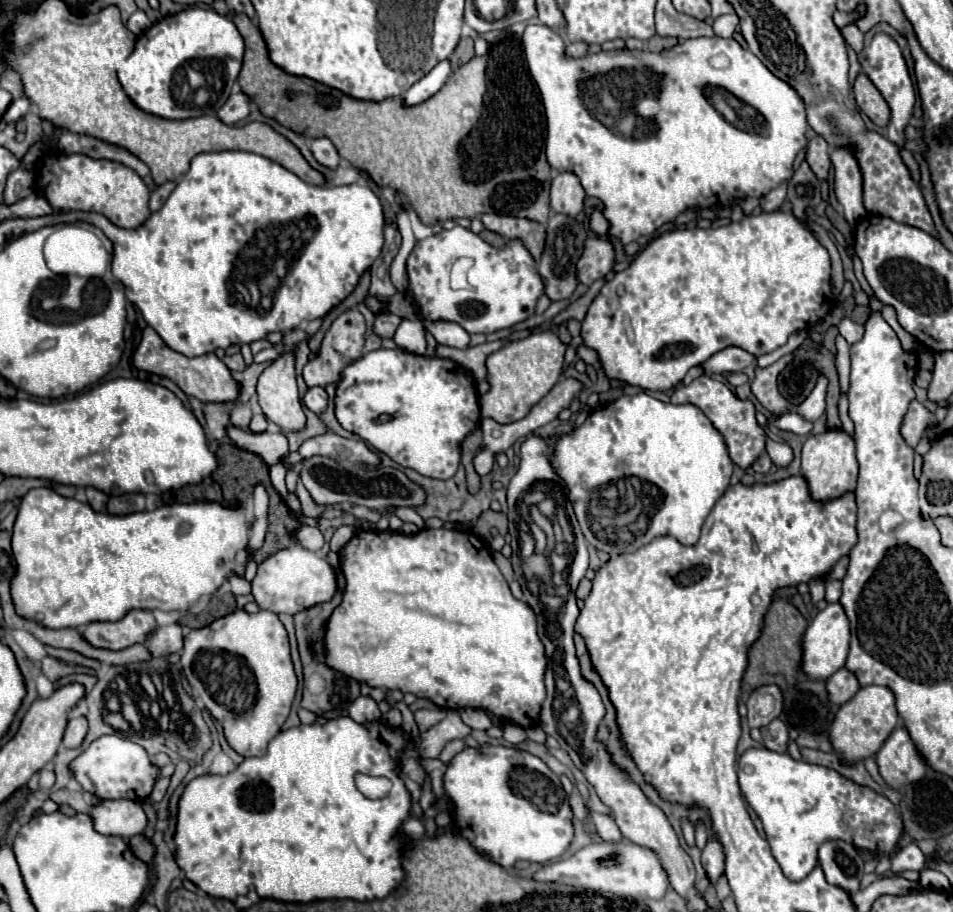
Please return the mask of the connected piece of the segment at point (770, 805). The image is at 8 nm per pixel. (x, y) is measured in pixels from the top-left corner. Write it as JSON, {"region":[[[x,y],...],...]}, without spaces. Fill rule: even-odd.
{"region":[[[749,748],[737,758],[743,800],[763,822],[773,856],[789,880],[803,880],[817,866],[817,848],[825,840],[847,840],[875,854],[891,854],[903,822],[895,806],[869,788],[845,780],[825,766],[797,762],[789,754]]]}

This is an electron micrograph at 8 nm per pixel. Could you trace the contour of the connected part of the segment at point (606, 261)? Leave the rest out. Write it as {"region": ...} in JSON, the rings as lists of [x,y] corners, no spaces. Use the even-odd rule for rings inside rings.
{"region":[[[587,238],[583,254],[577,260],[577,280],[591,286],[595,280],[609,274],[613,268],[613,244],[603,238]]]}

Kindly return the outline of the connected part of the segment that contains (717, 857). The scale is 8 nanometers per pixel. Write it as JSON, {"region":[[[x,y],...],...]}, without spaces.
{"region":[[[709,838],[707,846],[703,848],[703,856],[701,856],[701,864],[705,868],[705,874],[709,878],[711,884],[717,884],[717,880],[723,876],[723,850],[721,844],[715,838]]]}

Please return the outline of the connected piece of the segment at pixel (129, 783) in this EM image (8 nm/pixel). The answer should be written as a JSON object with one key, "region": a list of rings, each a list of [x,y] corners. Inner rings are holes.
{"region":[[[101,736],[93,740],[75,760],[71,760],[69,770],[81,788],[97,798],[145,800],[159,776],[159,770],[151,764],[147,752],[139,744],[119,736]]]}

